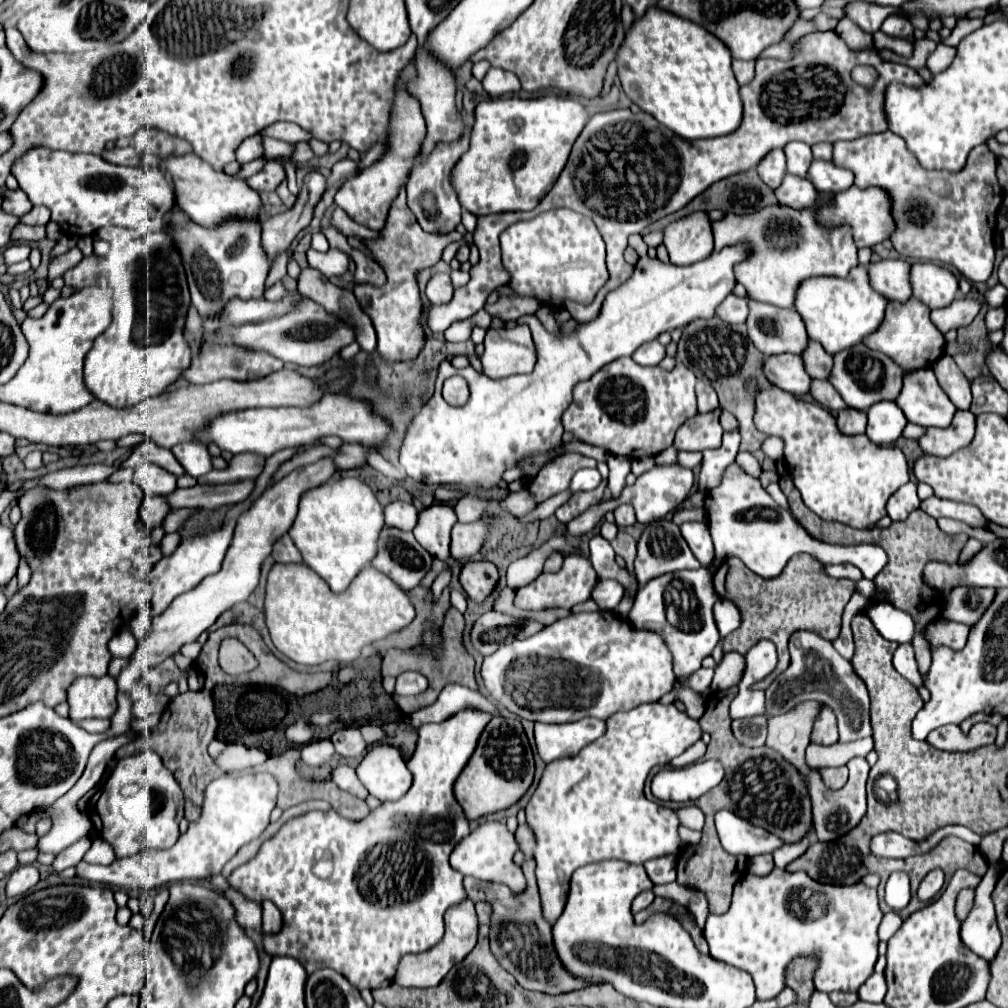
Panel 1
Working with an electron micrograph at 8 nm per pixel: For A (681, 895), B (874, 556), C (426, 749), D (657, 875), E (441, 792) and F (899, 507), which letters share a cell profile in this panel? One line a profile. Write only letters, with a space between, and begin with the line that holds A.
A
B
C E
D
F

